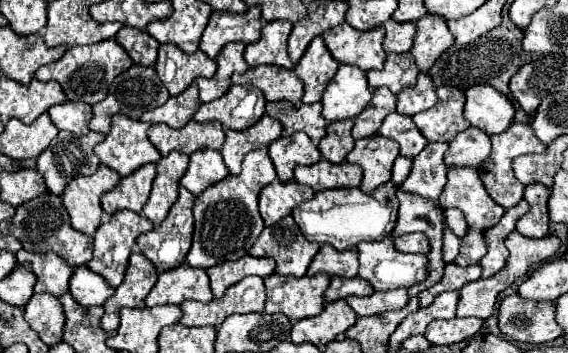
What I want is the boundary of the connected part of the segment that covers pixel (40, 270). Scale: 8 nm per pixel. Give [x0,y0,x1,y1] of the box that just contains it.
[16,249,74,297]

